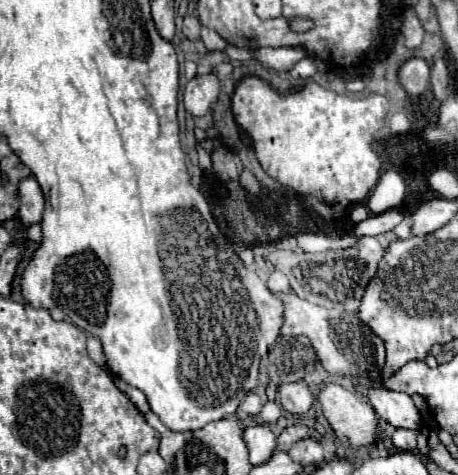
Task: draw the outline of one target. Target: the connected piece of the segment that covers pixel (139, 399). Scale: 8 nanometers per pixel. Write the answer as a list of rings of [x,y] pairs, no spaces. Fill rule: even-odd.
[[[115,376],[115,384],[117,384],[117,388],[119,388],[123,394],[127,394],[127,396],[131,398],[131,402],[133,402],[141,412],[147,412],[147,410],[149,410],[147,398],[145,398],[145,394],[143,394],[141,390],[137,390],[137,388],[129,386],[129,384],[127,384],[127,382],[123,382],[119,376]]]

